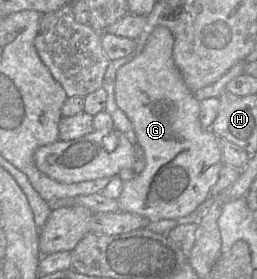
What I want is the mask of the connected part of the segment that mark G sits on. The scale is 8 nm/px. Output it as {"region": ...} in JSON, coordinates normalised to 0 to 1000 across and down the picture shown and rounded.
{"region":[[[611,93],[572,140],[568,161],[553,186],[510,222],[479,233],[455,251],[447,283],[447,358],[459,384],[490,409],[514,444],[514,495],[521,509],[545,520],[564,548],[564,599],[549,620],[518,642],[482,656],[479,685],[459,717],[467,756],[521,763],[572,781],[584,796],[607,796],[638,785],[689,789],[755,763],[817,703],[821,674],[840,659],[860,602],[872,595],[864,548],[852,520],[852,495],[821,462],[790,459],[778,427],[778,366],[759,351],[751,330],[728,312],[693,244],[673,215],[677,129],[661,104],[642,93]]]}

